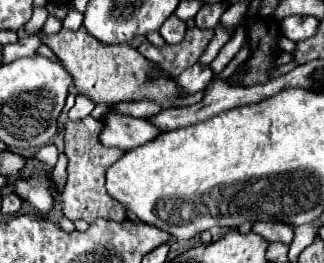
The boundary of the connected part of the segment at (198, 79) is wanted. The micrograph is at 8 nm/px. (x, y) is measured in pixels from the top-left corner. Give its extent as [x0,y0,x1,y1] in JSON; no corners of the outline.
[177,64,213,94]

